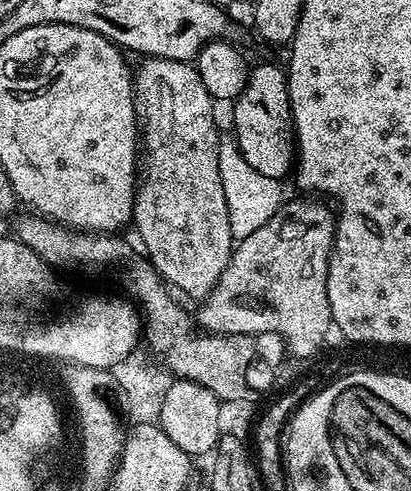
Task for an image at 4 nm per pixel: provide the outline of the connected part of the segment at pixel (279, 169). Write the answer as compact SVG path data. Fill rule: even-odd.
M260 64L257 68L255 65L248 73L248 84L231 108L234 139L242 150L242 158L258 174L266 174L274 182L283 181L283 176L294 168L294 129L285 69L276 64Z

